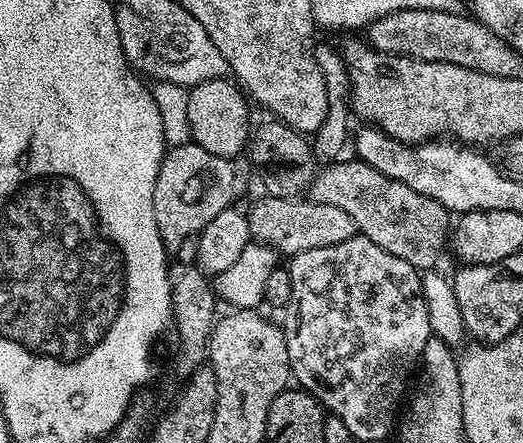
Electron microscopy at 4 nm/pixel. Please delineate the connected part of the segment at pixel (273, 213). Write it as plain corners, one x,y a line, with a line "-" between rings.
304,196
263,197
252,207
247,207
248,233
255,241
274,248
277,255
291,256
298,252
306,252
310,248
340,244
342,240
357,237
358,231
352,217
347,212
342,212
342,208
334,208
334,204
314,202

